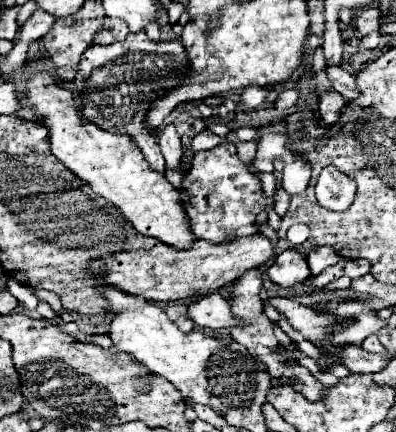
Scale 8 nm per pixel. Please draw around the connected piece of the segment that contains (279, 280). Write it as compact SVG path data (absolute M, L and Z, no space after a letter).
M284 250L276 256L274 264L268 268L268 278L284 288L302 284L310 278L310 268L306 256L298 250Z

